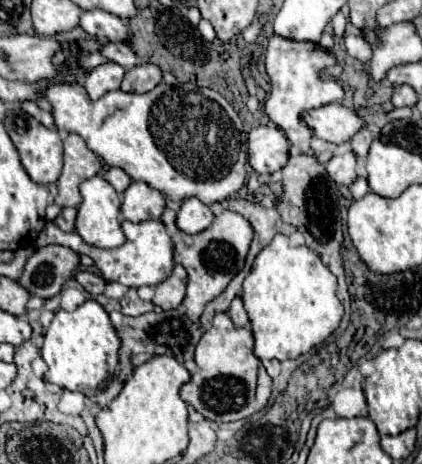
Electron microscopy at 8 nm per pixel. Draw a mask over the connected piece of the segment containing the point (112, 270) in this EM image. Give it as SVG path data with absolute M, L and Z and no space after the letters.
M125 220L121 223L121 227L126 235L126 243L122 247L116 247L116 249L100 249L94 245L88 245L80 239L80 235L76 231L64 233L54 223L46 223L46 227L40 231L40 237L36 239L36 245L44 247L50 243L56 243L56 245L70 247L80 255L92 257L94 265L100 269L100 273L106 281L116 281L116 283L122 283L126 287L142 287L142 285L162 283L174 269L174 243L172 243L170 235L166 233L164 223L162 221L130 223L130 221Z

